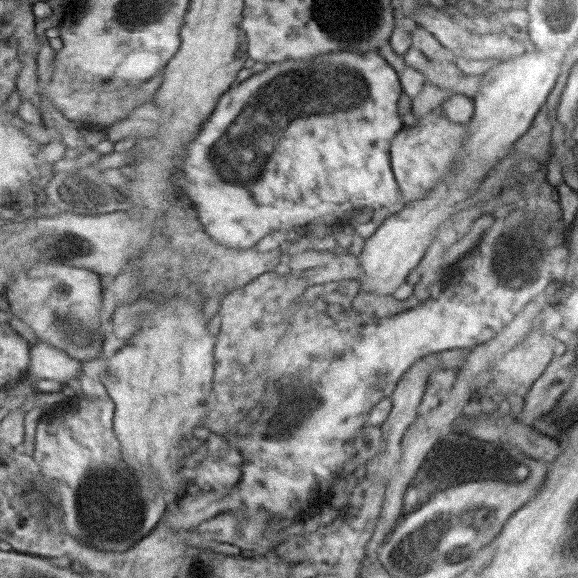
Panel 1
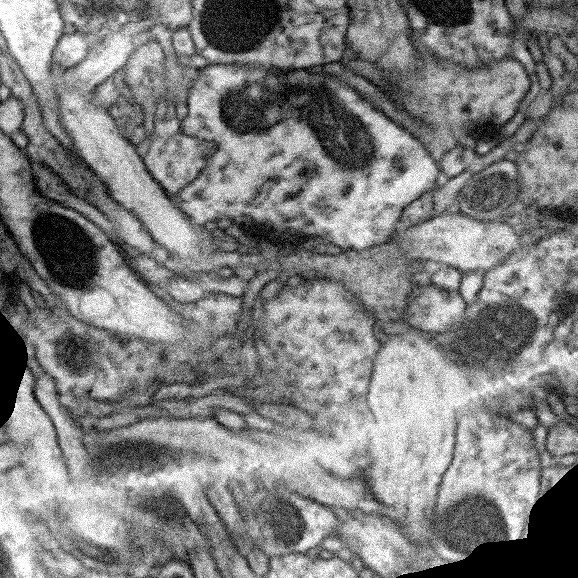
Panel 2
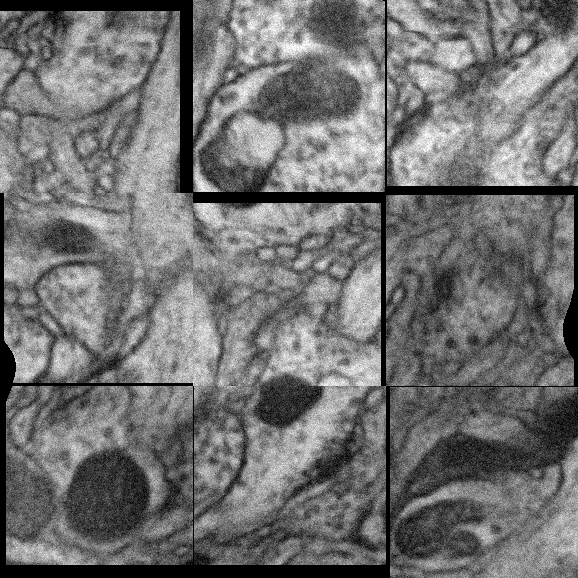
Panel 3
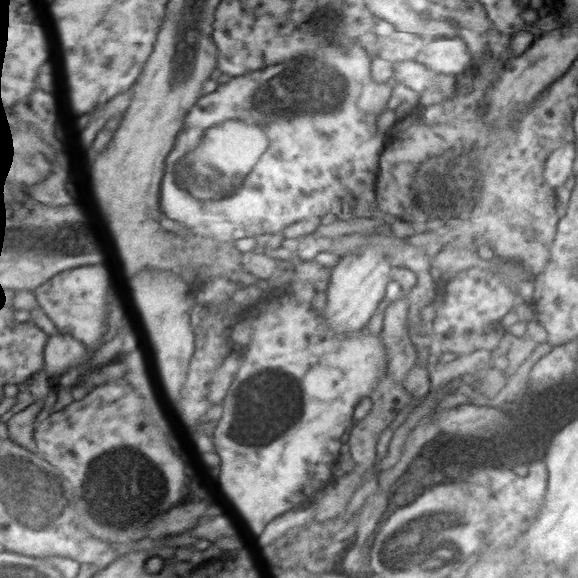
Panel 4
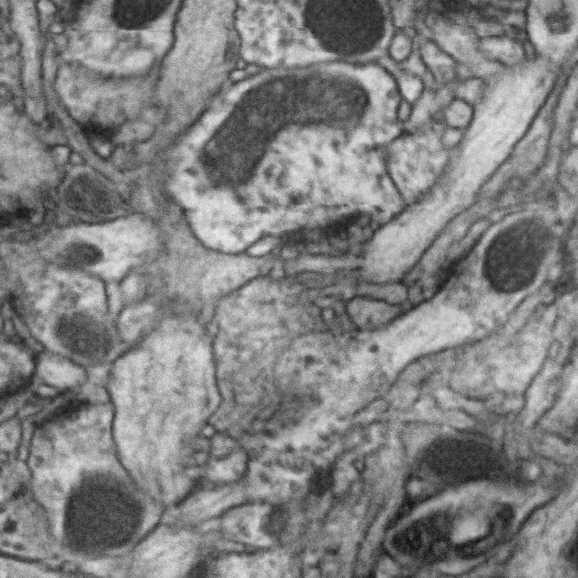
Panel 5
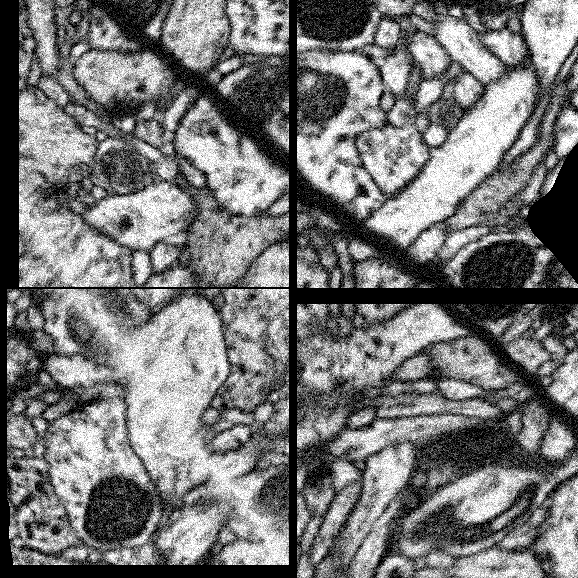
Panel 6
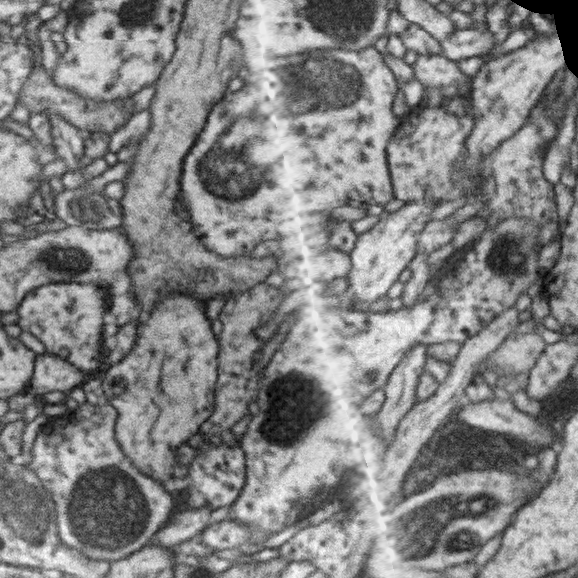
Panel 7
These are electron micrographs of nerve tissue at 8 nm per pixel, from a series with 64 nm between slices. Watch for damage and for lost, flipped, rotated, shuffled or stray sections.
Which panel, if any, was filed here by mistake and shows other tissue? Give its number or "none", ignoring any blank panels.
none

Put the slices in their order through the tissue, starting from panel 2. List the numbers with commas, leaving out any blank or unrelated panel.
2, 6, 5, 1, 7, 3, 4

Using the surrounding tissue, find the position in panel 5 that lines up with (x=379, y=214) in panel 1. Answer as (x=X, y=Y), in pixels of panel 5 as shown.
(x=376, y=218)

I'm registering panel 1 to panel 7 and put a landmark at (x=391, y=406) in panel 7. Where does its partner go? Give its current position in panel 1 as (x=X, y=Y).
(x=396, y=415)

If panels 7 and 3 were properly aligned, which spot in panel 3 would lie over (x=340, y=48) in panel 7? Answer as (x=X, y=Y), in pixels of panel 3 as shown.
(x=340, y=61)

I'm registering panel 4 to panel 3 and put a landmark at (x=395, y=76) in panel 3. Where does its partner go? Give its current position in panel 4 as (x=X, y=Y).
(x=387, y=78)

